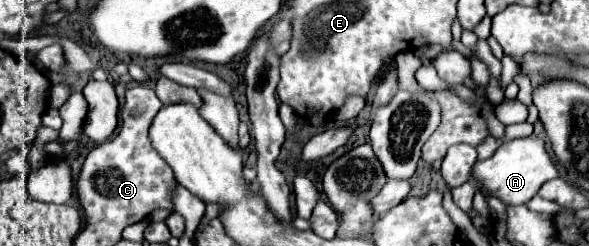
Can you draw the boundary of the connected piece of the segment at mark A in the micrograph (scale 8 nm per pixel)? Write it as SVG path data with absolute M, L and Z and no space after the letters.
M526 136L502 142L502 146L494 152L492 158L484 162L476 162L472 170L472 180L482 184L482 190L498 196L504 204L526 204L532 196L538 194L540 186L548 180L558 178L558 168L554 166L550 154L546 152L546 144L542 138Z

